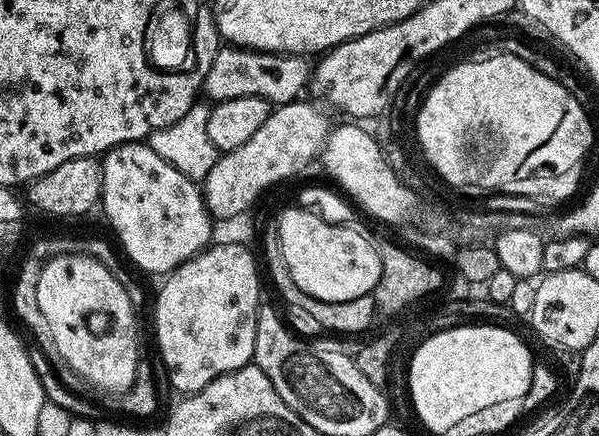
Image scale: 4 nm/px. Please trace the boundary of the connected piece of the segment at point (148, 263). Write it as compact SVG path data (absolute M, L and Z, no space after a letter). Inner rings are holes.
M147 141L127 142L102 155L99 205L104 206L104 214L108 217L121 248L128 253L129 260L138 269L149 270L152 274L167 275L213 241L214 219L204 205L201 187L193 179L178 172L174 164L166 164L166 160L162 160L162 156L158 156L158 152L154 152Z

